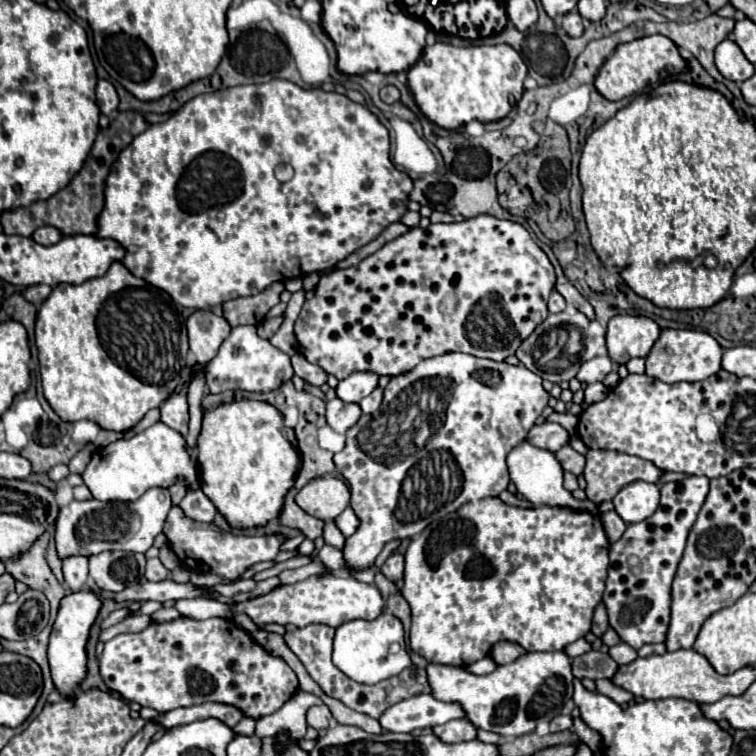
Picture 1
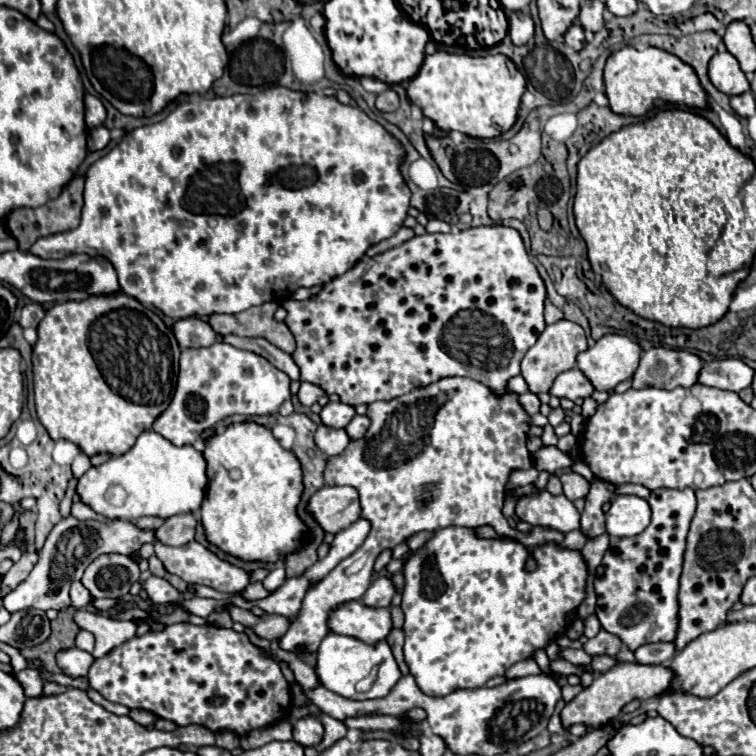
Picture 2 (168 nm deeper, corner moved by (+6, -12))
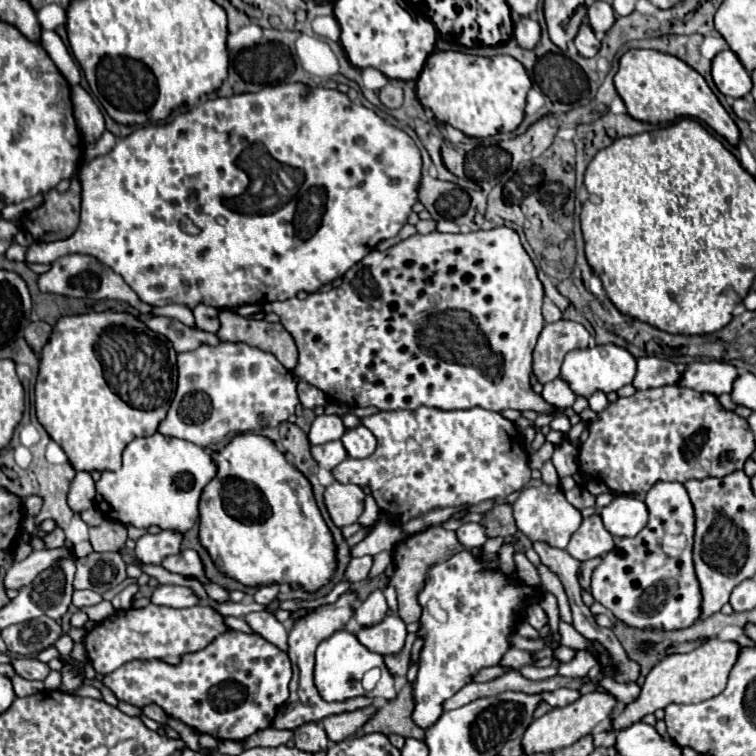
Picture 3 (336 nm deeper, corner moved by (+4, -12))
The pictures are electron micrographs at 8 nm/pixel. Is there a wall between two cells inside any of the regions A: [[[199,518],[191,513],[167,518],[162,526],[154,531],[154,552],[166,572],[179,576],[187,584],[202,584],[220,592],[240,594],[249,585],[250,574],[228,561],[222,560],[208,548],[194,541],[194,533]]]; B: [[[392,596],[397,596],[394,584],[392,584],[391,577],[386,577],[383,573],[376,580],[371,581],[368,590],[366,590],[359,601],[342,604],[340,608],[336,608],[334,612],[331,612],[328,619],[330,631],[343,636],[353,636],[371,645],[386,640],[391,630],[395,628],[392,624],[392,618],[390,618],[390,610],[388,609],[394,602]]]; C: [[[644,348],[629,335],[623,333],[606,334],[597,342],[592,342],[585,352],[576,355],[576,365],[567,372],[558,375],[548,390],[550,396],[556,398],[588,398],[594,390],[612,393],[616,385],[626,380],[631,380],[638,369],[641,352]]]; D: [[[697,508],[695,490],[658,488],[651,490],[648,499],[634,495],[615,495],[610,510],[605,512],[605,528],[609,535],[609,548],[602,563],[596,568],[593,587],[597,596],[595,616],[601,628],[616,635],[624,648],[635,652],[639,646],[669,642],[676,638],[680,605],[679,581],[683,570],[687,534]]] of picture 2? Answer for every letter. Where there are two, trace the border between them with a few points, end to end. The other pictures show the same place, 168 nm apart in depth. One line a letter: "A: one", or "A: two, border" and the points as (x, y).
A: two, border (193, 541), (178, 546), (155, 543)
B: two, border (360, 599), (364, 604), (372, 607), (388, 607)
C: two, border (575, 366), (586, 378), (595, 388)
D: two, border (647, 499), (650, 510), (649, 524), (635, 535), (612, 539)

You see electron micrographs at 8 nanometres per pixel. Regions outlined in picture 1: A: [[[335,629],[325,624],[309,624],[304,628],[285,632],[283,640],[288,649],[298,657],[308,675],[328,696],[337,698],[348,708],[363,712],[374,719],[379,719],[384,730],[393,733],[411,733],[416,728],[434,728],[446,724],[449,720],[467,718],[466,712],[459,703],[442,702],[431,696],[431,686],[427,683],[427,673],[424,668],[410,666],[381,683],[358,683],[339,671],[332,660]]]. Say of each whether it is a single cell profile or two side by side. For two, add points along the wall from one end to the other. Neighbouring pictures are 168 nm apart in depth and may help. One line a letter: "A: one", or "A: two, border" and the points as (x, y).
A: two, border (430, 694), (420, 693), (402, 699), (390, 705), (379, 716), (379, 719)

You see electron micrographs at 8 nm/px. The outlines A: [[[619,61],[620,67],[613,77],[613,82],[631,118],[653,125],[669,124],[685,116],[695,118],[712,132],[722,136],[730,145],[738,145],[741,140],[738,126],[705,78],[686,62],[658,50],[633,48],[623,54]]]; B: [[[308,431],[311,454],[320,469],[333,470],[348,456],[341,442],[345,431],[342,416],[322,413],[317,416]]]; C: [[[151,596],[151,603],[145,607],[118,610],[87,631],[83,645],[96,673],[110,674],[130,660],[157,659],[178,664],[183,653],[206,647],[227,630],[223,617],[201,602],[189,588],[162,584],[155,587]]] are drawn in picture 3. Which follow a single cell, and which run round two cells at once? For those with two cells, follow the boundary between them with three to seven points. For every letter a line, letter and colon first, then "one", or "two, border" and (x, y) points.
A: one
B: two, border (340, 440), (332, 439), (311, 445)
C: two, border (150, 603), (172, 607), (187, 607), (203, 603)

